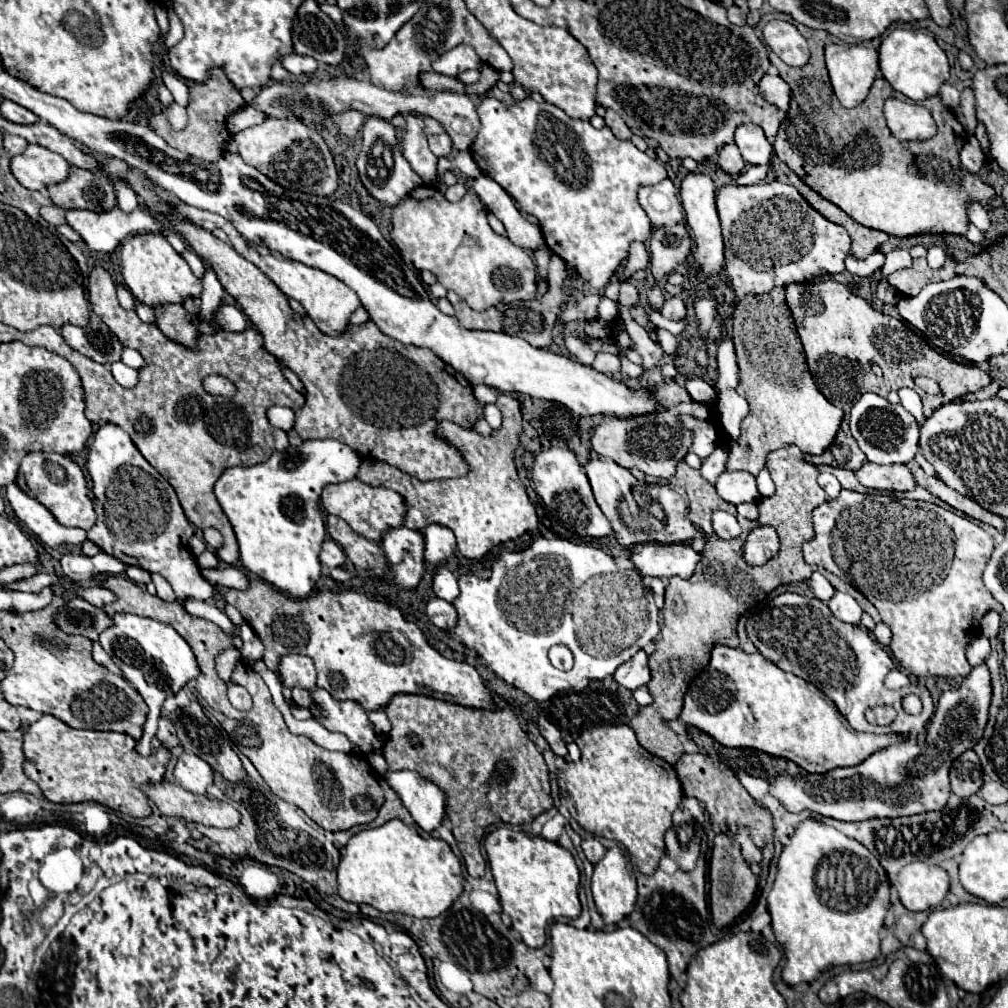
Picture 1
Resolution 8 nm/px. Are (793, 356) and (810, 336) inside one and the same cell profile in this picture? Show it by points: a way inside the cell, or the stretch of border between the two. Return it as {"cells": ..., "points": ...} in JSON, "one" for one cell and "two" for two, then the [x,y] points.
{"cells":"two","points":[[784,287],[786,303],[793,315],[799,338],[803,343],[809,372],[819,392],[831,404],[843,410],[844,418]]}

